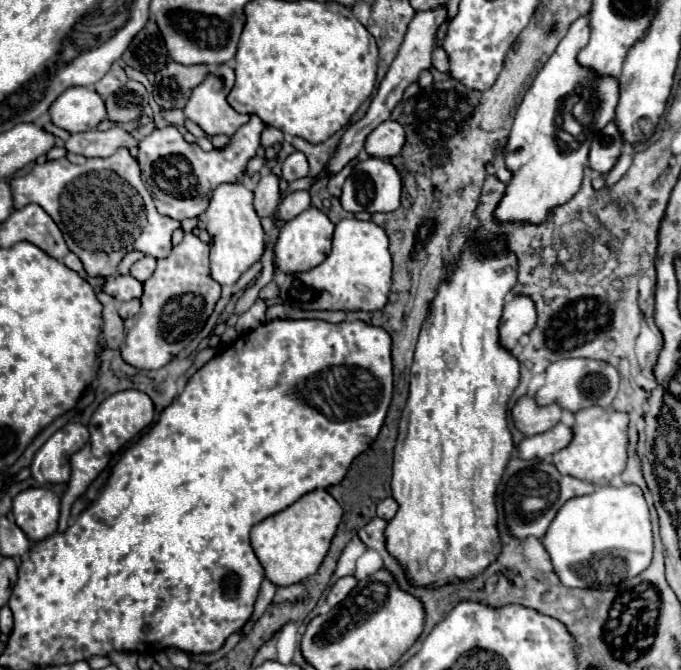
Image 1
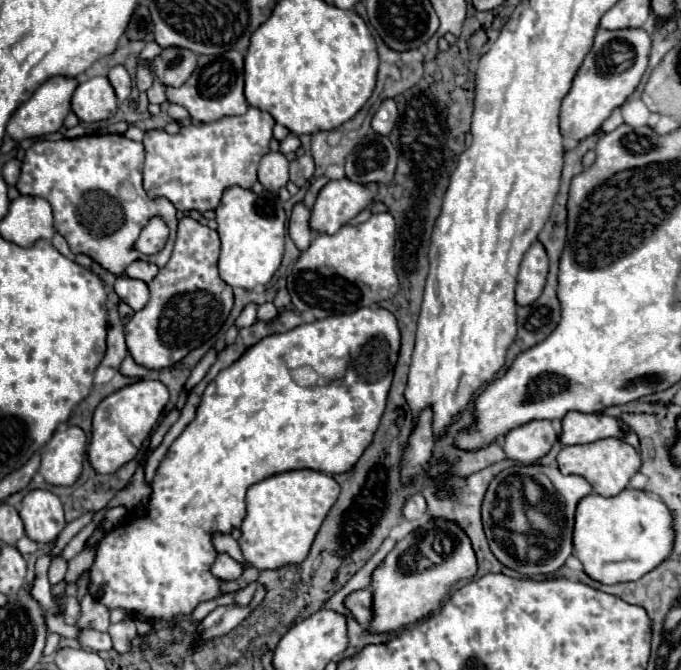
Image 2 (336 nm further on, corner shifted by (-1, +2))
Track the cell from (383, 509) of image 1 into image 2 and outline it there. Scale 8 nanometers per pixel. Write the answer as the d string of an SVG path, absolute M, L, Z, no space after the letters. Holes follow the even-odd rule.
M415 493L411 497L407 497L405 505L403 505L403 517L405 519L419 519L427 513L427 501L421 493Z

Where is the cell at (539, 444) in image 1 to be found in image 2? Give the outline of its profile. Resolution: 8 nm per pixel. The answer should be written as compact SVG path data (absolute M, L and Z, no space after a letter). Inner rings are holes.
M569 413L563 419L563 433L559 441L563 445L577 445L577 443L593 443L607 437L623 439L629 429L617 417L609 417L603 413Z

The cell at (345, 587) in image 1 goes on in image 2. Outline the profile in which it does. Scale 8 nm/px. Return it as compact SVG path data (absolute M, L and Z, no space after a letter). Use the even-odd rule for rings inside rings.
M361 589L361 591L351 593L347 597L345 605L361 625L371 623L371 619L373 619L373 593L369 589Z

